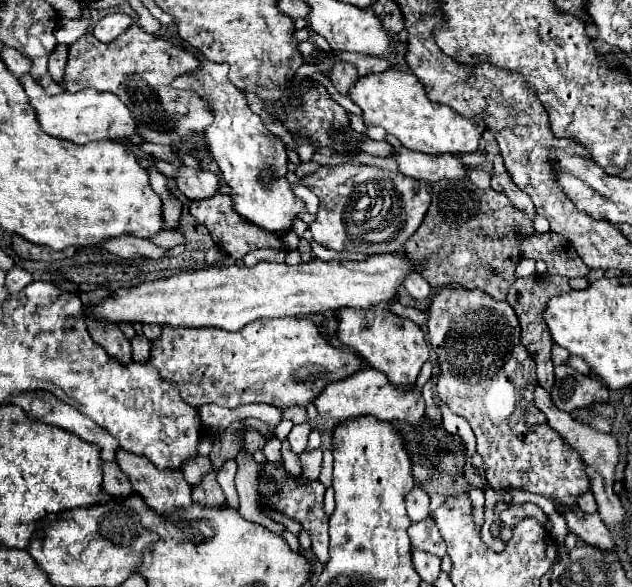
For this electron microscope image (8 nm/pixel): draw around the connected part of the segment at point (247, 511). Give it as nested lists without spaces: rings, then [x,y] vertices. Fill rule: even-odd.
[[[240,451],[236,455],[236,463],[238,463],[238,473],[236,473],[236,489],[240,495],[240,515],[252,523],[260,523],[266,529],[274,531],[274,533],[284,533],[284,525],[276,523],[272,519],[268,519],[266,515],[262,515],[256,507],[256,497],[258,497],[258,473],[260,473],[260,465],[252,459],[250,453]]]

